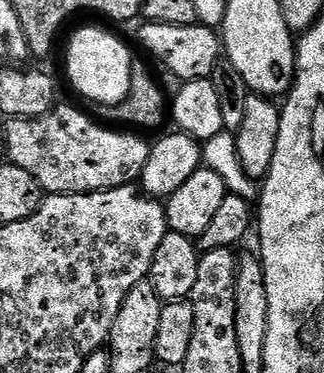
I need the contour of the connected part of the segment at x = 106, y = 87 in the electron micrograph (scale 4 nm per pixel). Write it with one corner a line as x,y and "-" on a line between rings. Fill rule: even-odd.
83,26
67,46
67,78
81,97
110,108
129,94
132,61
130,48
117,35
99,26

